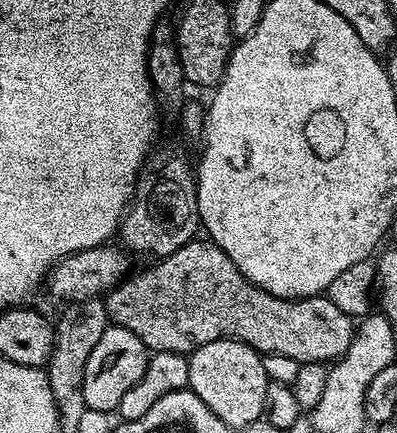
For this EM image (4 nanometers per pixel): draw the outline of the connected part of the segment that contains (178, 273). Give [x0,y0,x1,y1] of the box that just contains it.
[104,238,354,364]

